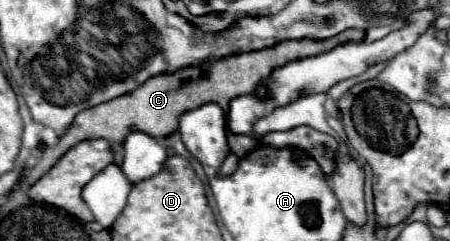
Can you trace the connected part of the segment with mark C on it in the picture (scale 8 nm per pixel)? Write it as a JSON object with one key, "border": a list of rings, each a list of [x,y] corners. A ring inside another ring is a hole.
{"border":[[[345,30],[333,38],[319,40],[319,42],[317,40],[287,40],[287,42],[277,44],[275,48],[267,48],[261,52],[249,52],[249,54],[237,54],[231,58],[223,58],[223,60],[217,60],[217,62],[207,64],[203,68],[189,68],[187,76],[191,80],[181,88],[179,88],[179,80],[183,74],[151,78],[143,86],[139,86],[139,90],[125,94],[123,98],[103,102],[99,106],[93,106],[91,110],[83,110],[83,114],[77,114],[75,122],[67,128],[67,132],[59,138],[59,142],[41,152],[35,168],[29,170],[29,174],[23,178],[23,188],[31,186],[35,180],[39,180],[39,176],[43,176],[47,172],[47,168],[51,168],[69,148],[73,148],[75,144],[79,144],[83,140],[105,138],[107,142],[111,142],[113,150],[121,150],[125,138],[131,132],[145,132],[153,138],[165,138],[177,130],[177,124],[179,124],[179,118],[183,112],[199,108],[207,102],[217,102],[227,112],[227,106],[233,98],[243,96],[243,94],[251,94],[257,88],[257,84],[263,78],[267,78],[267,74],[271,74],[271,70],[275,70],[275,66],[283,66],[283,62],[295,62],[295,58],[311,58],[315,54],[325,54],[327,50],[333,50],[335,46],[341,46],[343,42],[361,42],[363,36],[365,36],[363,30]],[[199,70],[209,70],[209,76],[207,78],[197,76]]]}

